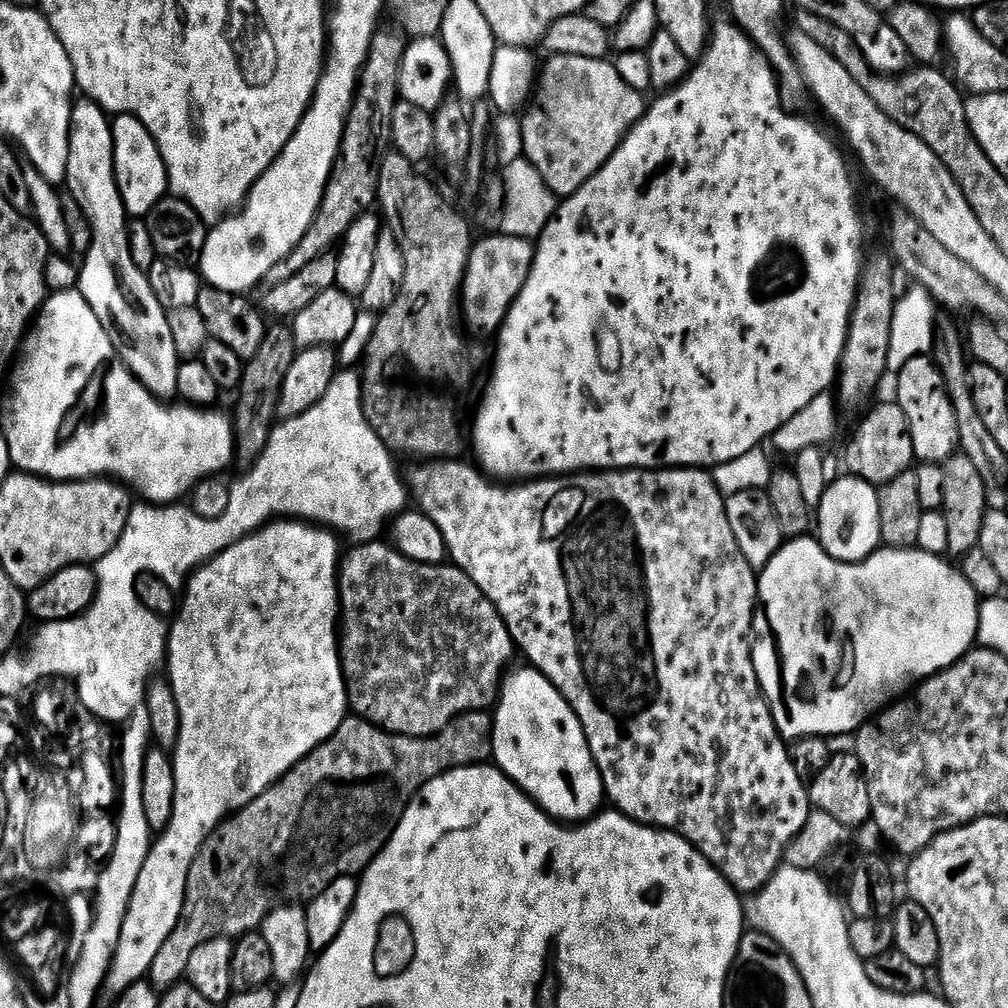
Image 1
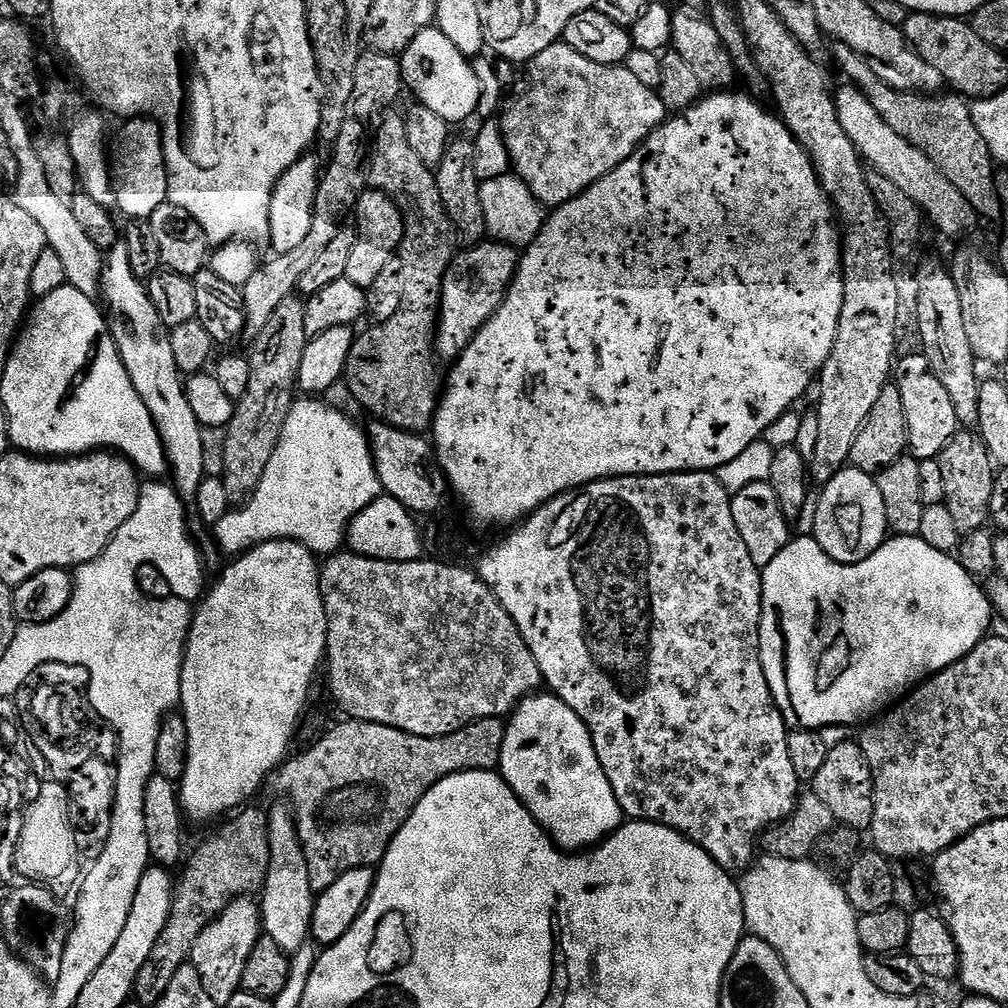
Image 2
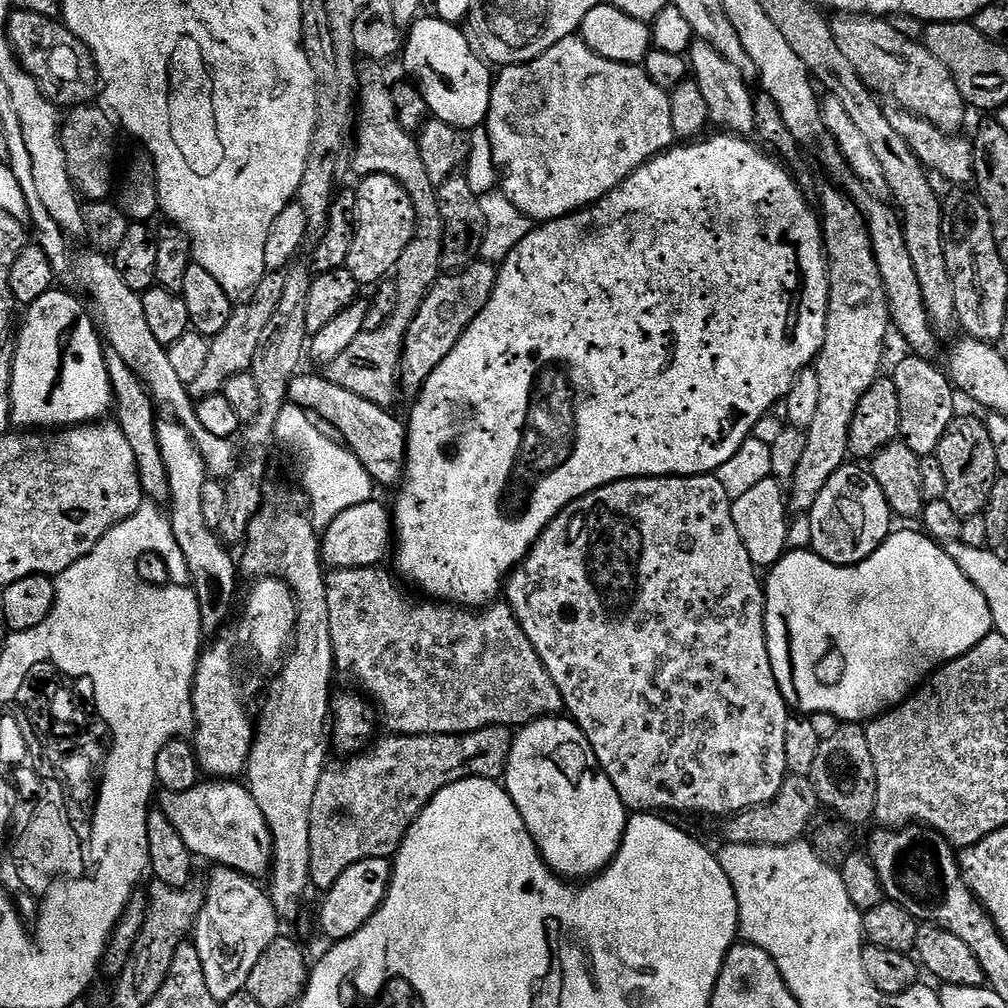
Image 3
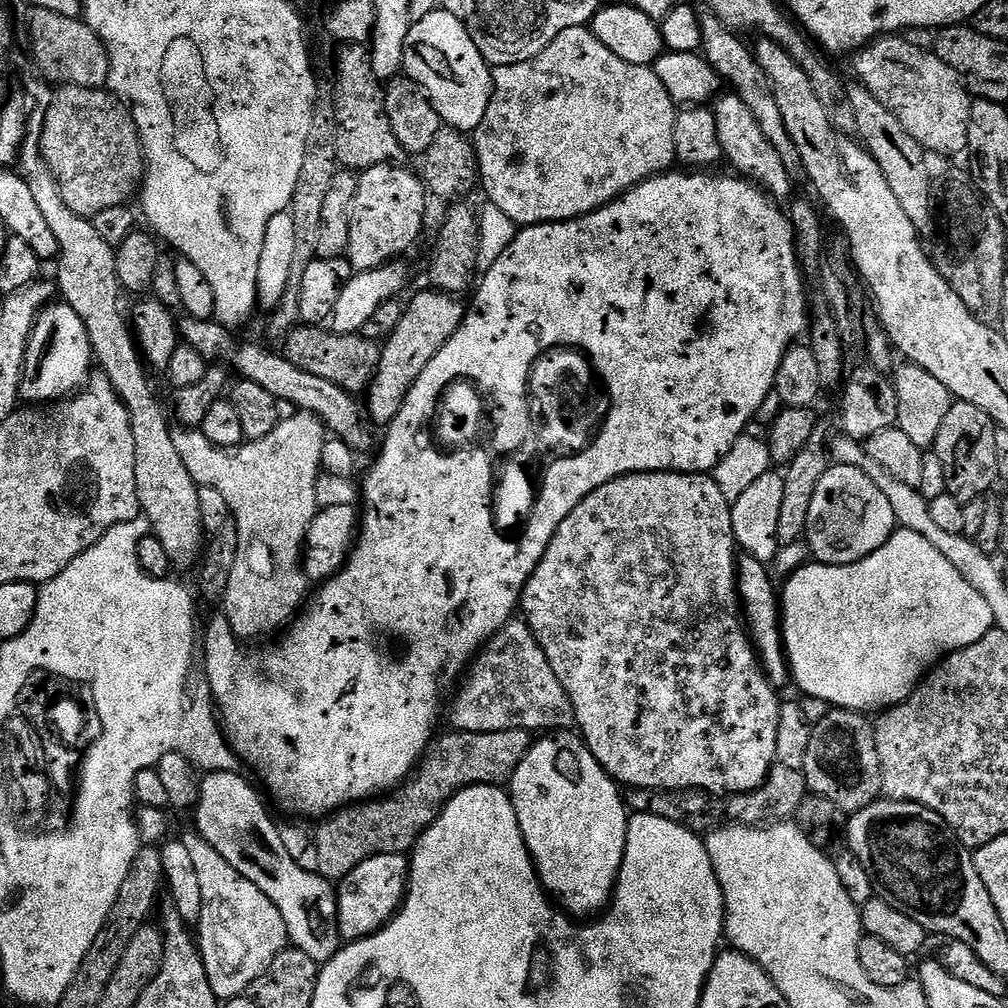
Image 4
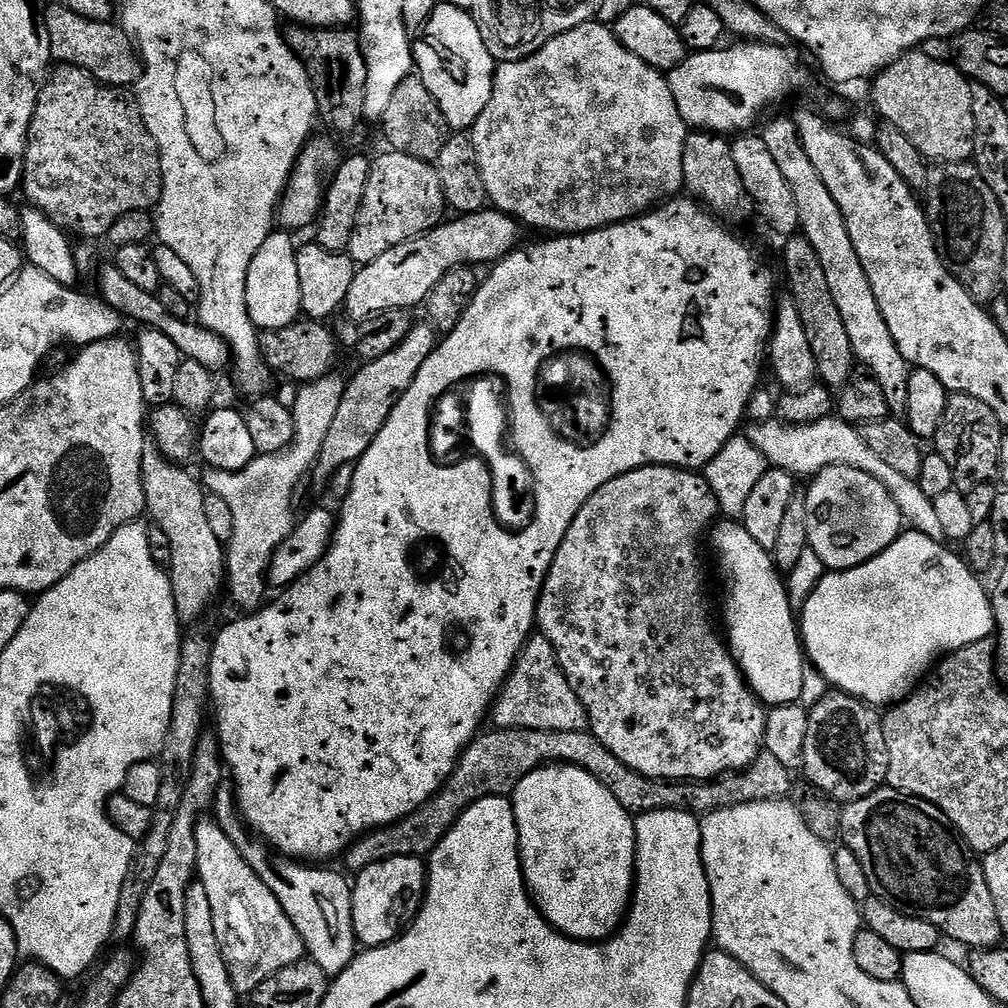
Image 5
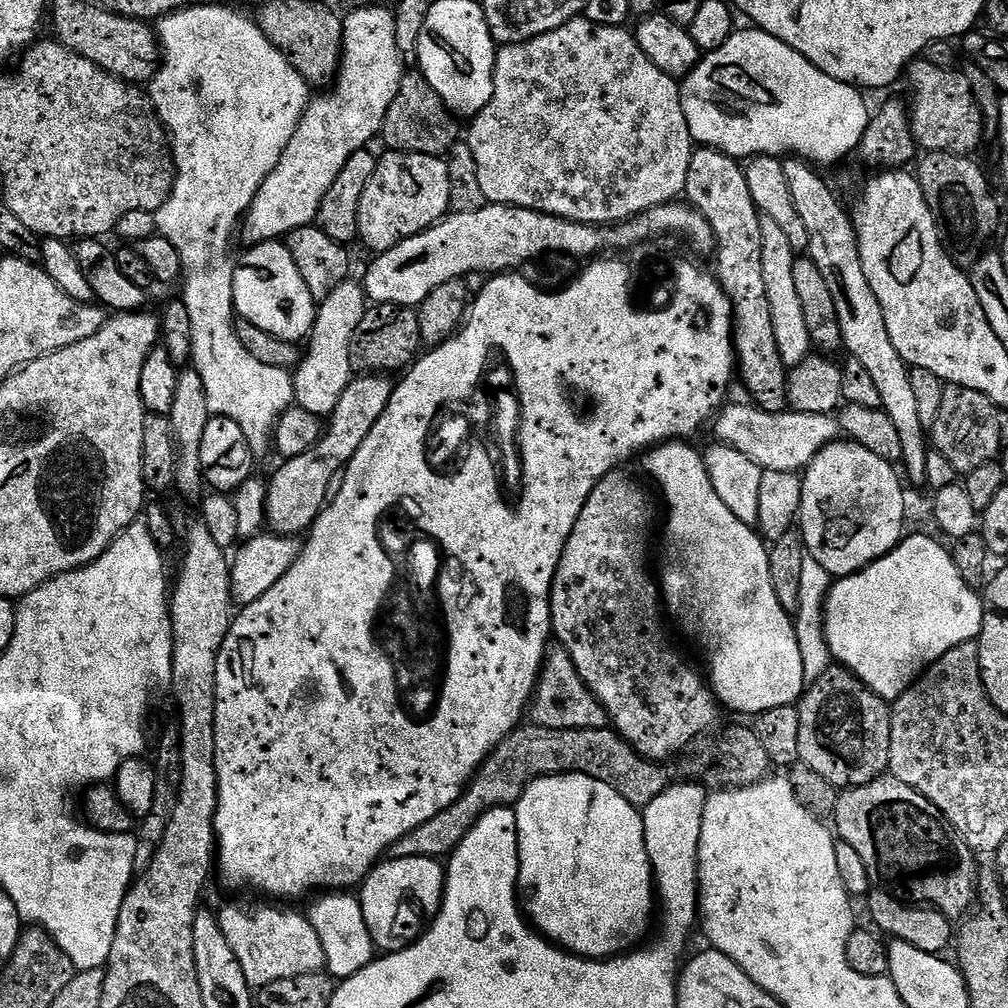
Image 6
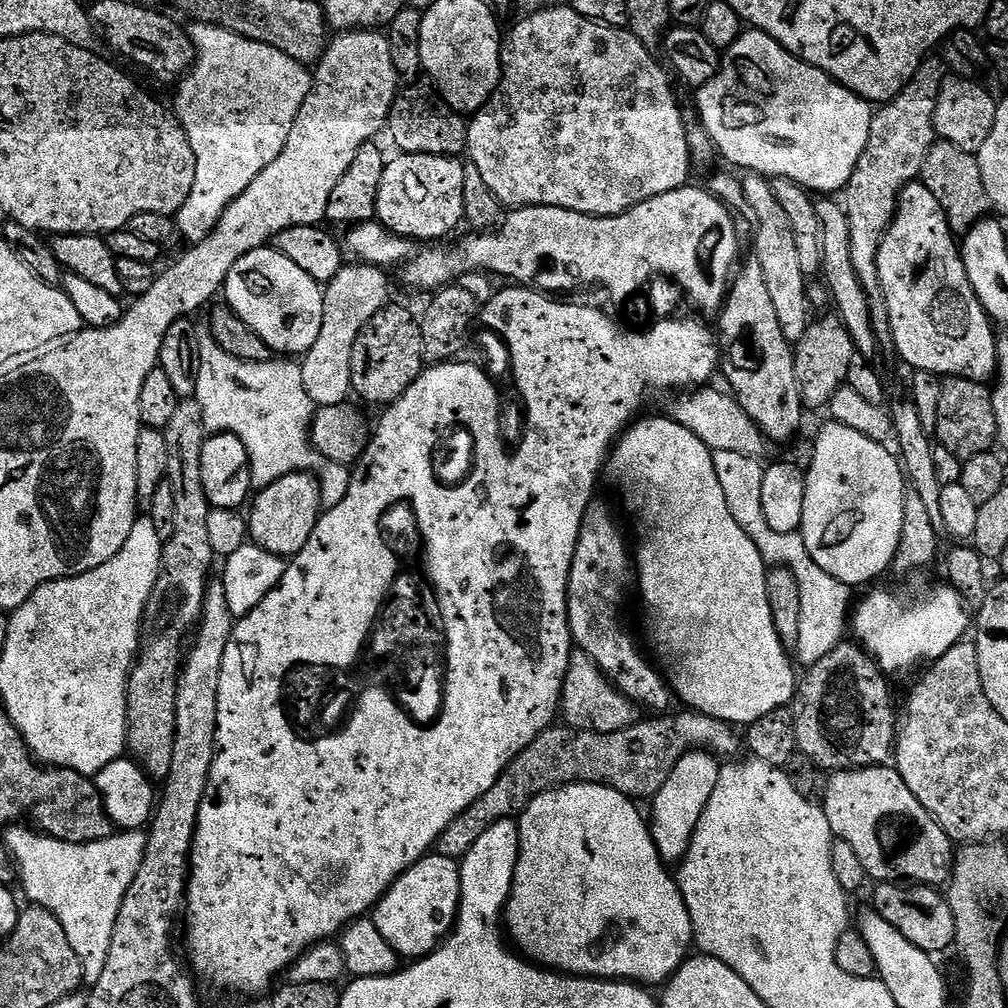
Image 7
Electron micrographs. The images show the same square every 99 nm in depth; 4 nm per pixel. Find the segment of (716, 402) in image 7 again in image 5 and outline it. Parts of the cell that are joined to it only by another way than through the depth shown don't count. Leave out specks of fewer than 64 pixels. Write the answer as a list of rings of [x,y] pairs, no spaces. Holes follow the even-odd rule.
[[[836,414],[813,424],[785,424],[779,419],[771,419],[765,424],[756,424],[752,429],[747,429],[746,435],[750,443],[768,459],[772,468],[781,468],[783,472],[791,472],[797,478],[811,478],[830,466],[843,464],[854,470],[862,470],[862,474],[870,474],[878,478],[882,486],[886,486],[890,498],[894,498],[898,510],[915,531],[938,541],[944,540],[942,526],[938,526],[938,513],[934,511],[934,500],[922,494],[919,480],[905,478],[902,473],[892,469],[883,458],[878,458],[878,454],[874,454],[874,450],[866,446],[857,425],[846,423]]]

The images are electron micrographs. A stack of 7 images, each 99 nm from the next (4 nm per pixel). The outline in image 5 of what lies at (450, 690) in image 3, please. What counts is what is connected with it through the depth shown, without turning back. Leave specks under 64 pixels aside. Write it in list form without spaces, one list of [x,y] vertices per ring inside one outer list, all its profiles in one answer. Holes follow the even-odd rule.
[[[533,634],[528,637],[516,658],[512,673],[496,695],[496,703],[490,709],[490,720],[493,720],[496,728],[559,732],[583,732],[588,728],[588,716],[582,702],[560,669],[556,647],[545,636]]]

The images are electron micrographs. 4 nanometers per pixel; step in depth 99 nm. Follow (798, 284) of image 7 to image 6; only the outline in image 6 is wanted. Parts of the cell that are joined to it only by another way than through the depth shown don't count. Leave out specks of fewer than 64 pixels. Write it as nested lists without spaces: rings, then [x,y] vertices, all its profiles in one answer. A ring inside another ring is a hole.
[[[767,218],[761,219],[760,229],[762,230],[762,278],[765,282],[770,322],[774,326],[774,346],[785,369],[791,370],[797,368],[810,355],[813,347],[806,330],[801,299],[798,298],[797,287],[794,286],[793,266],[798,256],[790,246],[790,238],[782,232],[782,226],[778,226],[778,222]]]

